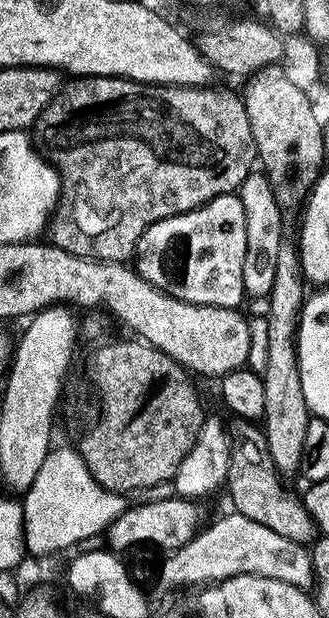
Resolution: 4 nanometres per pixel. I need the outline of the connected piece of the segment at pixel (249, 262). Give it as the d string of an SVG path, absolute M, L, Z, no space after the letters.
M255 174L244 182L240 190L244 214L248 218L248 254L244 258L244 290L247 297L265 301L273 294L276 268L284 239L282 239L282 211L277 193L265 174Z

